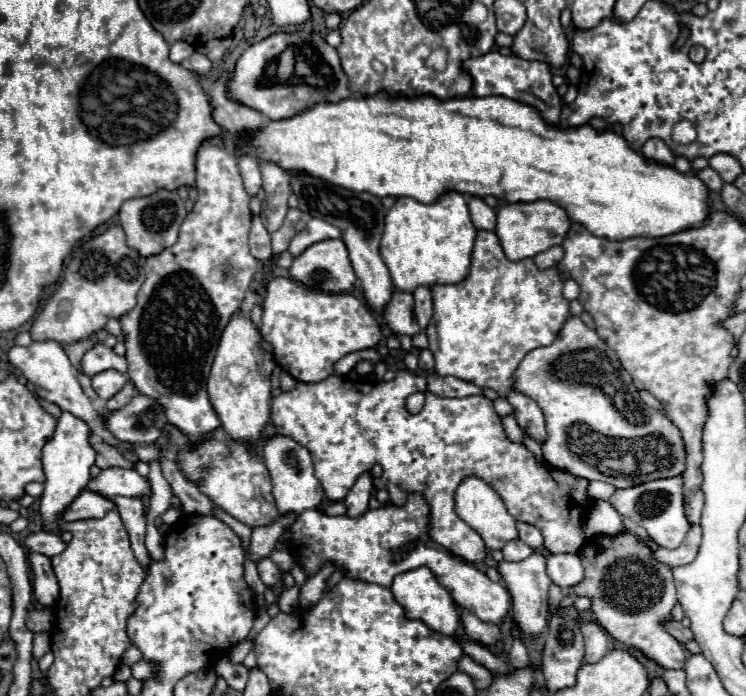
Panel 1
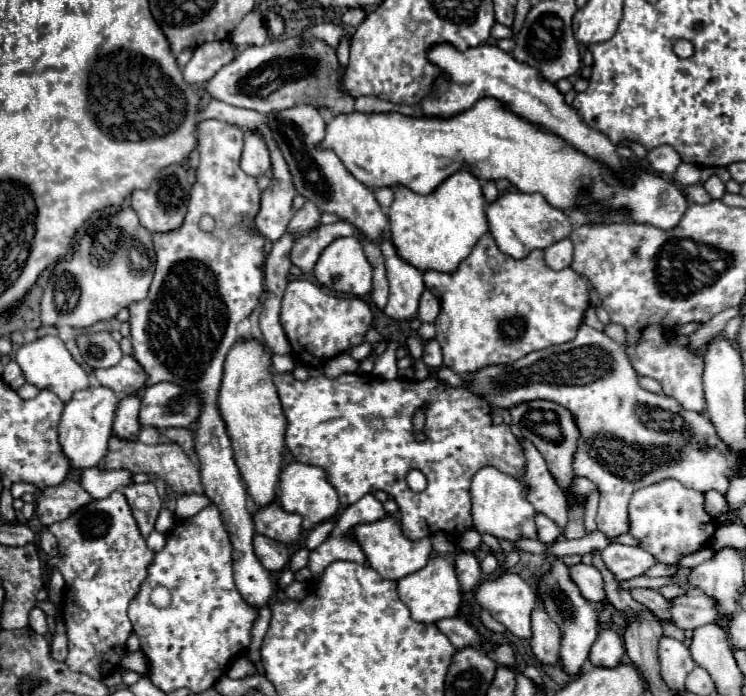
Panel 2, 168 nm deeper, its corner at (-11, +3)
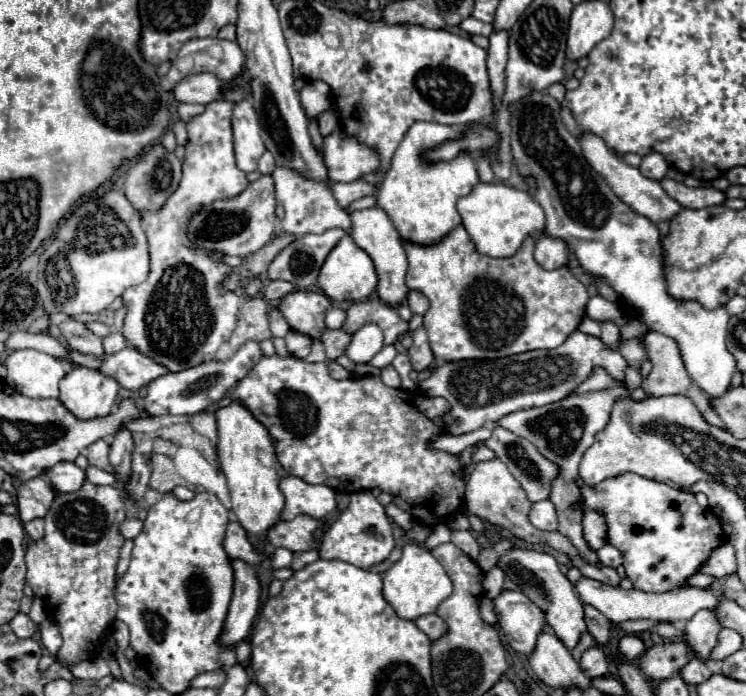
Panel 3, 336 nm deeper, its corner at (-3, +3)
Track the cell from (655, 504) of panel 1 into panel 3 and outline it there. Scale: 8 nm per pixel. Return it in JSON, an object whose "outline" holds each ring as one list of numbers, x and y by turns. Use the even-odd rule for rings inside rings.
{"outline":[[624,473,618,477,610,477,600,485,582,485,580,487,580,501,570,505,572,511,582,509,582,513,598,511,604,515,608,527,608,543,614,545,622,557,622,567,626,569,626,577,632,581,634,589,648,591,648,593,666,593,672,589,688,587,688,579,698,573,698,569,708,561,710,553,724,543,724,531,720,519,706,507,696,503,694,493,674,489,666,483,656,483,644,479,634,473]]}

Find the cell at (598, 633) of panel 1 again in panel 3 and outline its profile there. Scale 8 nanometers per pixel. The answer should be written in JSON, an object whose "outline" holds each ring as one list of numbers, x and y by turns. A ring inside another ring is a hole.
{"outline":[[592,647,592,649,584,651,584,655,580,659,580,667,584,669,584,673,590,679,602,677,608,673,608,657,600,647]]}

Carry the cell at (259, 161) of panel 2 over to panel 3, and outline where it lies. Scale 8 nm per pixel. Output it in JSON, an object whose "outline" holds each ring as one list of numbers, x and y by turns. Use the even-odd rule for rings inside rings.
{"outline":[[242,99,234,105,232,113,234,129,234,153,236,163,242,171,250,173,258,169,258,159,266,151,260,137,260,117,252,107,252,101]]}

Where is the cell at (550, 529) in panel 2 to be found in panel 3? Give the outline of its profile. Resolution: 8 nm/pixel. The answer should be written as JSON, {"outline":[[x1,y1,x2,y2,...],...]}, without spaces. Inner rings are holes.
{"outline":[[538,501,532,503,530,509,530,521,534,527,542,531,556,531,558,529,558,515,552,501]]}

